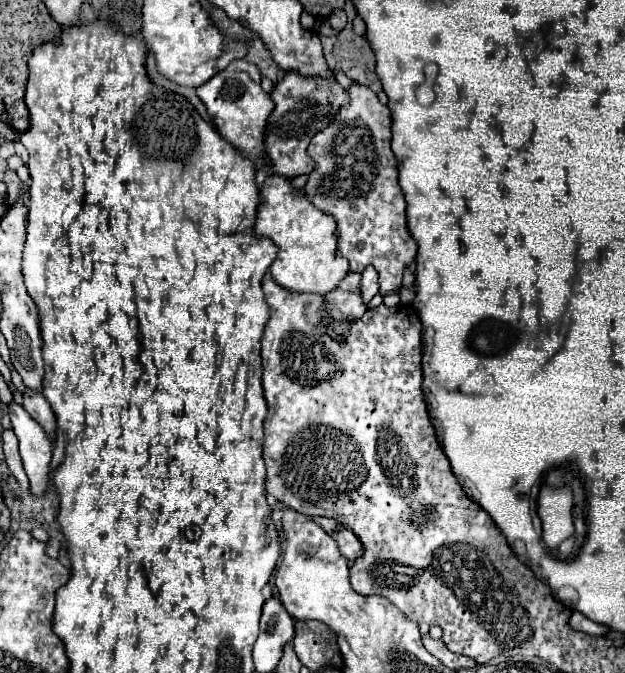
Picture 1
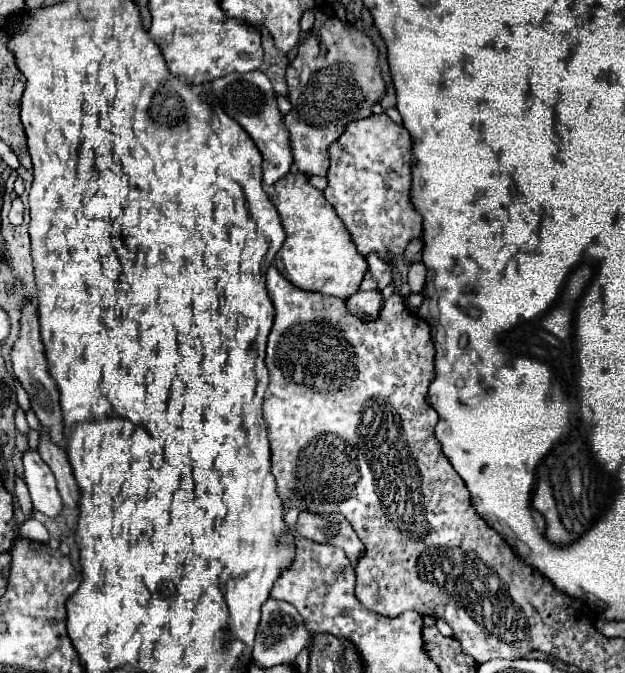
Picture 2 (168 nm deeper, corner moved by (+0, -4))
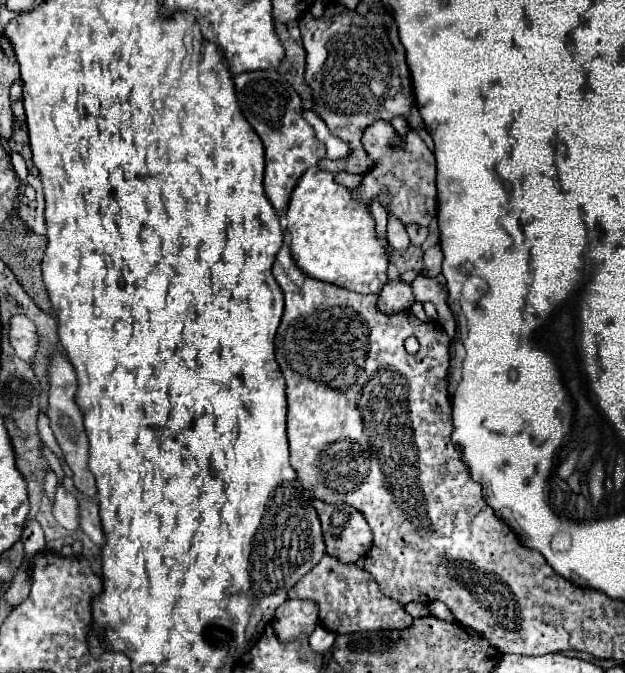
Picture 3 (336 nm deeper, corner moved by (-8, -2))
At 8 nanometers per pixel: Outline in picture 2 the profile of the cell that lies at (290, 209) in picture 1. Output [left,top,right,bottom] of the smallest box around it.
[272,171,368,299]

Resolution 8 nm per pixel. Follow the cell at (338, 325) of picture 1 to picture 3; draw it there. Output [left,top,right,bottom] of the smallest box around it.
[378,279,414,313]

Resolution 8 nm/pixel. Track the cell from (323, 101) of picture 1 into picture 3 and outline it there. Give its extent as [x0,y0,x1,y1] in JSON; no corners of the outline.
[298,1,414,173]

